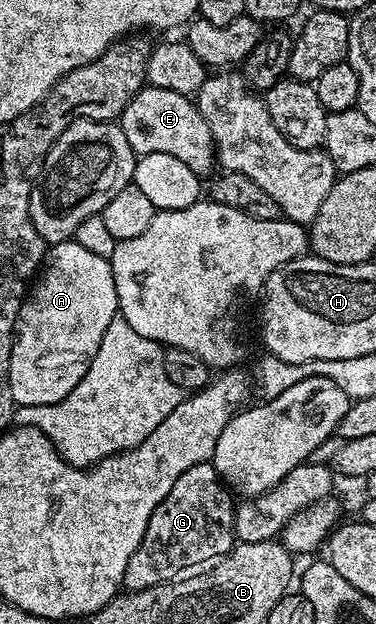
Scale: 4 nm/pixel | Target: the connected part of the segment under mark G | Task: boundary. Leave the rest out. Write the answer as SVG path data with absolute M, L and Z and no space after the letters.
M206 463L187 467L187 471L175 479L175 487L167 491L167 499L155 507L147 523L147 531L143 531L139 547L135 547L135 555L127 559L124 588L132 591L163 585L230 553L235 544L235 501L232 499L230 490L223 487L214 465Z

